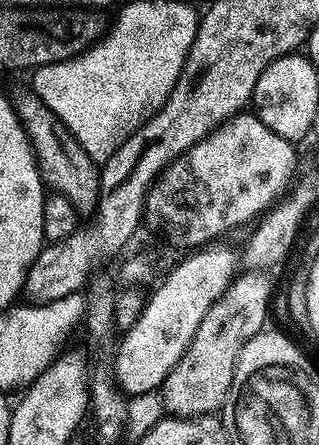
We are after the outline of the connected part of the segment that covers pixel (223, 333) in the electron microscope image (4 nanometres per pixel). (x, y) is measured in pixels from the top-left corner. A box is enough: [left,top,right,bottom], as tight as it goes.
[161,271,273,417]

